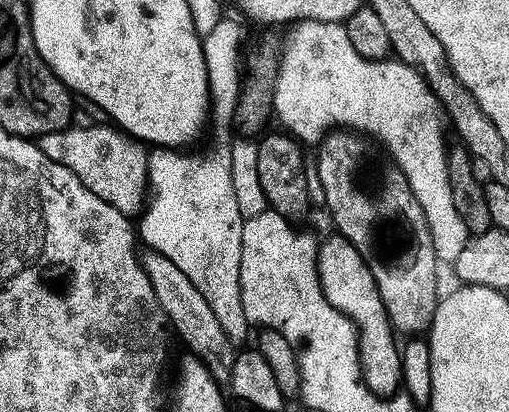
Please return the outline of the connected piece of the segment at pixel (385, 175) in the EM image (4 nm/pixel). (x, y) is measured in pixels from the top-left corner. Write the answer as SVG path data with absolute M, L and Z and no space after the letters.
M338 127L326 133L316 146L315 152L317 152L317 177L315 173L315 181L316 184L317 181L321 184L321 193L325 196L325 205L329 208L330 215L333 216L334 227L337 228L334 230L336 230L340 236L345 237L350 241L350 243L352 243L356 249L365 256L366 261L372 263L371 268L373 271L373 278L379 287L379 295L383 299L383 307L387 311L389 322L393 324L393 328L398 334L424 334L431 326L433 326L433 316L437 310L437 302L439 300L439 292L437 293L437 268L439 268L439 262L437 260L437 252L433 246L433 240L431 239L431 231L427 227L427 219L423 215L423 209L419 207L419 203L415 199L411 187L407 183L403 171L393 162L392 157L382 152L382 150L378 148L378 146L374 144L366 134L350 131L345 127Z

